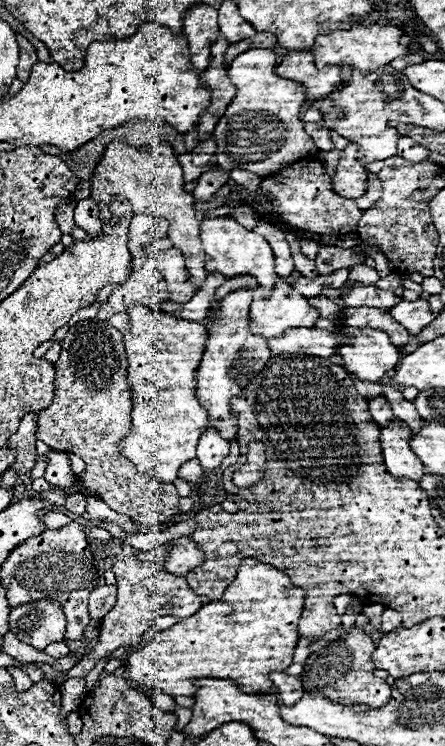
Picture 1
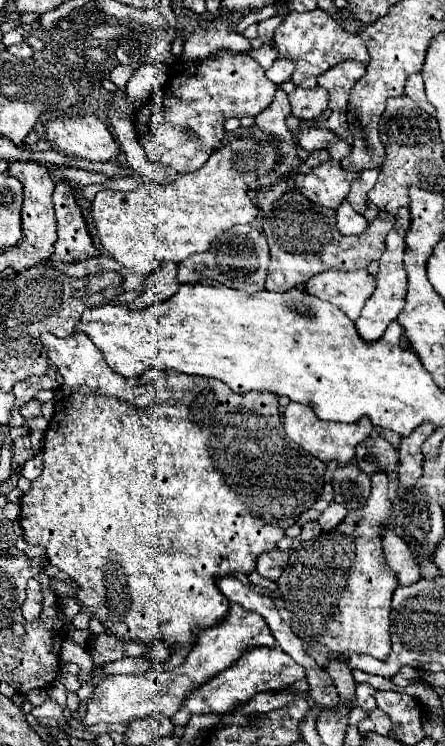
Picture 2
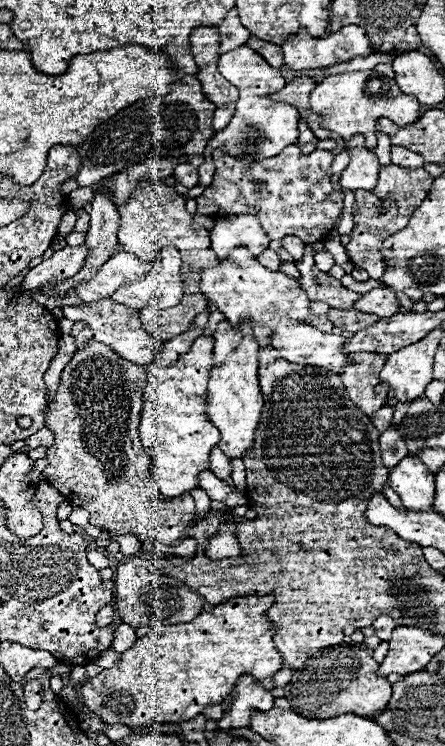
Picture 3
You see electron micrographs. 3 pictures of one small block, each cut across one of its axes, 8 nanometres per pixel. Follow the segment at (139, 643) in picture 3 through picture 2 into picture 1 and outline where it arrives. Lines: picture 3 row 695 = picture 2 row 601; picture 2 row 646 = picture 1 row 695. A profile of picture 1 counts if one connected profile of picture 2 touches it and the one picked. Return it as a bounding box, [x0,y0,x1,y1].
[128,558,306,696]

